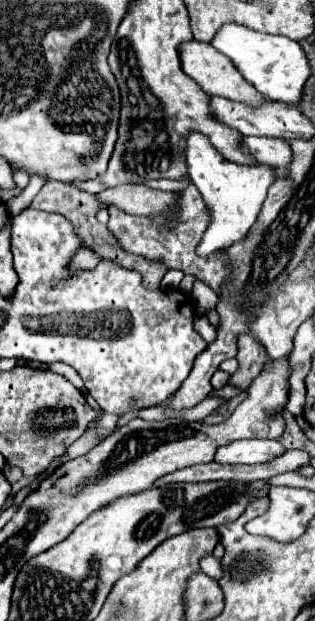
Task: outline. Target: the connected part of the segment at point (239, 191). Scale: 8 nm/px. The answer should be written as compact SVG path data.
M198 131L188 133L184 157L188 165L188 175L192 183L198 187L198 191L202 193L202 197L206 199L206 205L212 213L212 221L198 245L198 255L202 257L202 245L208 245L210 251L218 251L246 237L248 229L256 221L256 215L260 213L260 207L262 207L262 201L266 199L266 191L270 183L276 179L274 175L276 167L260 165L260 163L240 165L240 163L228 161L210 143L210 139Z

